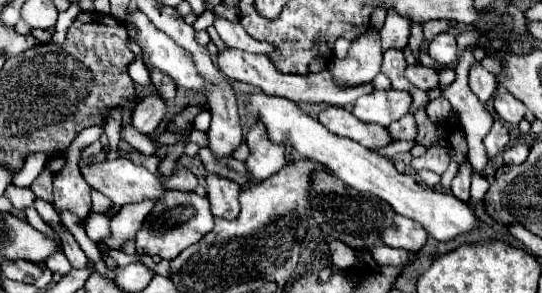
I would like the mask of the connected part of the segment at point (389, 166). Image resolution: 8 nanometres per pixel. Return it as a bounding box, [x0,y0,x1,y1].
[246,93,478,241]

